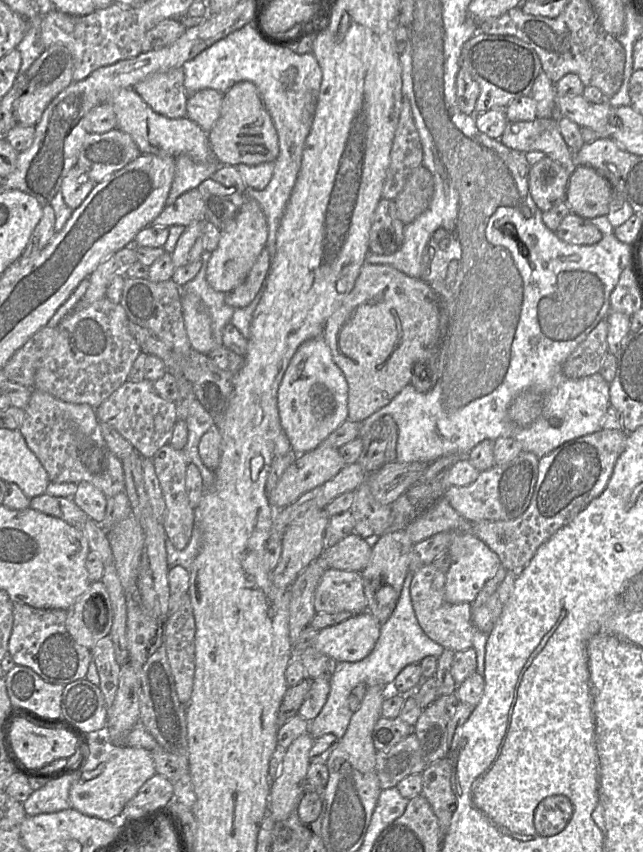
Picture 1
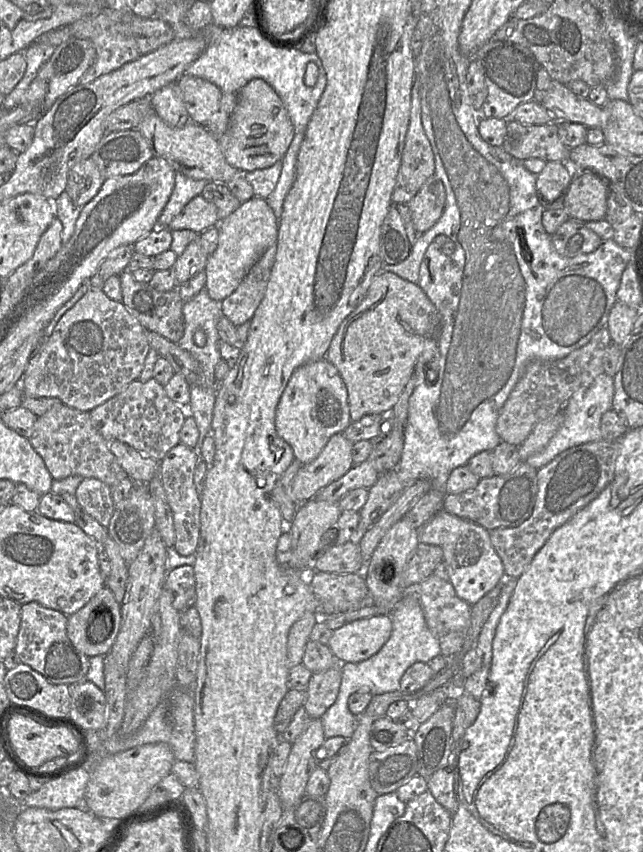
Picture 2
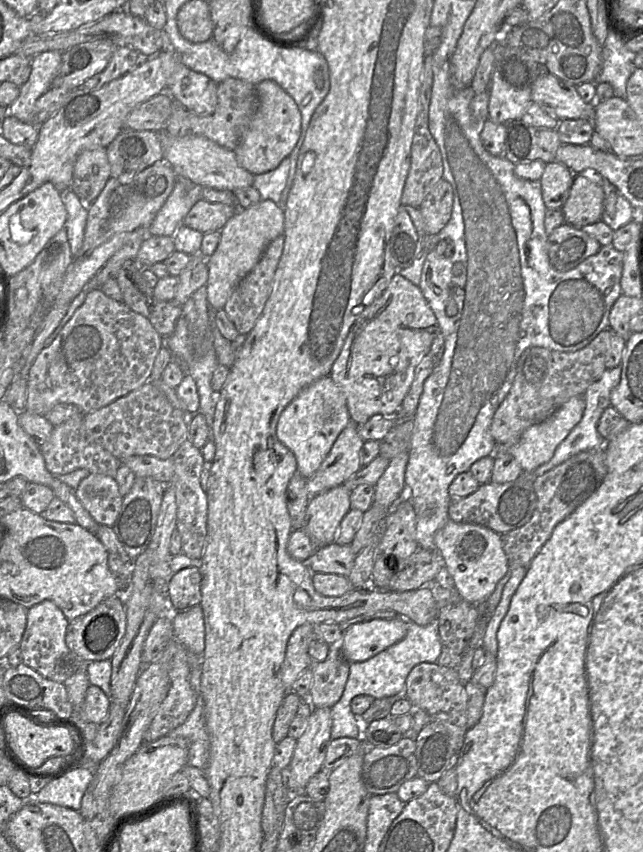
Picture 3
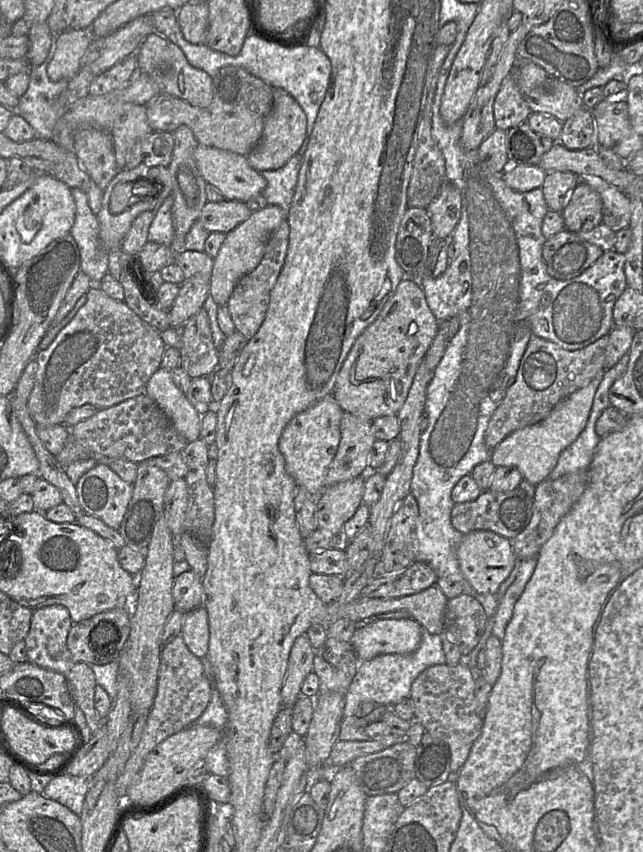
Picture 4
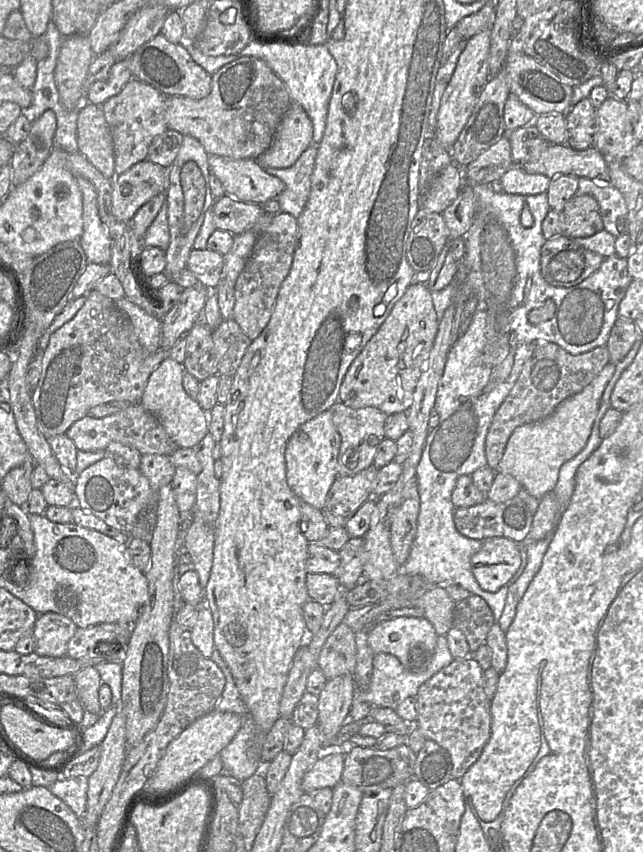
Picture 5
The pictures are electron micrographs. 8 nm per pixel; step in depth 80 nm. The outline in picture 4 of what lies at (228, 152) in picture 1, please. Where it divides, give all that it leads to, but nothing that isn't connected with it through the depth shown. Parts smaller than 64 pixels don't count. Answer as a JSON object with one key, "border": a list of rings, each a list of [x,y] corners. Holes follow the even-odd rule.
{"border":[[[273,88],[273,107],[264,122],[259,142],[247,155],[249,164],[257,171],[283,167],[301,148],[306,130],[307,118],[298,102],[282,88]]]}

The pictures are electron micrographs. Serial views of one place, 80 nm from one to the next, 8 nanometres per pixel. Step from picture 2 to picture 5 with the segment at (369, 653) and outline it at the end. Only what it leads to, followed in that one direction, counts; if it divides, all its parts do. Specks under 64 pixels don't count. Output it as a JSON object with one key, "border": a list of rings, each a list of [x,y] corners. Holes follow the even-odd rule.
{"border":[[[395,617],[368,628],[368,644],[373,653],[392,654],[411,672],[426,670],[434,655],[437,638],[433,625],[424,617]]]}

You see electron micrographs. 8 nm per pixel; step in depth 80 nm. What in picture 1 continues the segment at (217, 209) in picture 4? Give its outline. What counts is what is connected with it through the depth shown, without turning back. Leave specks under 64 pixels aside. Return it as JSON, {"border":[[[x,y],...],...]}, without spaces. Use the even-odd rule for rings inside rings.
{"border":[[[193,188],[180,195],[173,204],[165,205],[151,225],[186,227],[199,220],[206,220],[205,204],[198,189]]]}

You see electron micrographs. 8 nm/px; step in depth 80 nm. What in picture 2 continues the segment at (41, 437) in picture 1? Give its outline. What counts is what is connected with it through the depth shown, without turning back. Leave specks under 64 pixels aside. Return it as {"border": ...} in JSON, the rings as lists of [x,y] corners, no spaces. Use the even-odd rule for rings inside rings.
{"border":[[[65,404],[54,406],[37,418],[29,441],[42,457],[54,480],[79,475],[83,478],[96,478],[113,487],[128,477],[109,450],[108,442],[93,426],[89,412],[76,410]]]}

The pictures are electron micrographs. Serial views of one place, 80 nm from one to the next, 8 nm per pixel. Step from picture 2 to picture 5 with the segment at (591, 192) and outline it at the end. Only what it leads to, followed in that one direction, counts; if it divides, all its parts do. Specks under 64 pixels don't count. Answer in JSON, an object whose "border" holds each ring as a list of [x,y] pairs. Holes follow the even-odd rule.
{"border":[[[575,194],[561,215],[563,234],[569,238],[589,237],[604,229],[599,204],[589,194]]]}

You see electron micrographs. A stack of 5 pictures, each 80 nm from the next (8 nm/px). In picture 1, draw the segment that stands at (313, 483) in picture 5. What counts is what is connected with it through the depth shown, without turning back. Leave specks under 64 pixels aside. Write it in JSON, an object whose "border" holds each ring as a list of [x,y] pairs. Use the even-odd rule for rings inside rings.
{"border":[[[323,336],[303,342],[290,360],[278,390],[280,423],[298,455],[320,446],[348,419],[349,388]]]}

